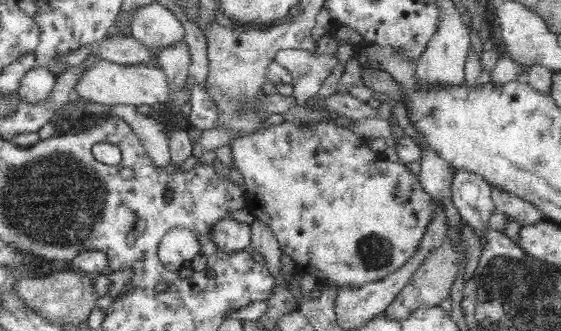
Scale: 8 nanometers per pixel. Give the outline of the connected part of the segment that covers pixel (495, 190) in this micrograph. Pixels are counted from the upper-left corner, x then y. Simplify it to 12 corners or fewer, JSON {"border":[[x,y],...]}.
{"border":[[491,187],[496,209],[520,226],[544,219],[534,205]]}

